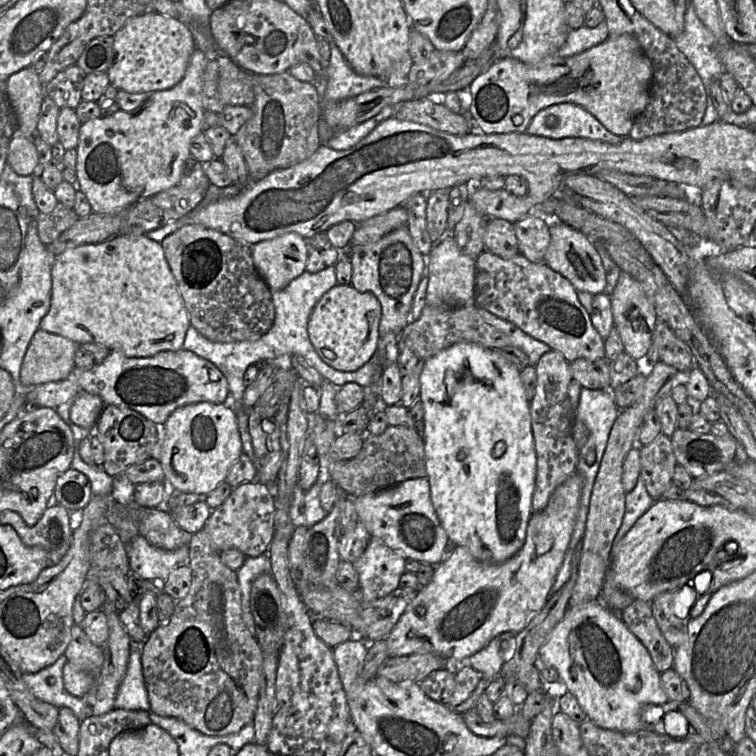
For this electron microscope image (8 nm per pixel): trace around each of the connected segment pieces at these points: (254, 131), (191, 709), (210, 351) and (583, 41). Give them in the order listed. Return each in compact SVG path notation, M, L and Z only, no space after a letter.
M284 72L252 75L254 102L252 117L233 137L240 147L251 182L265 178L271 172L286 169L311 157L320 147L319 120L321 99L313 84L299 81Z
M206 530L190 536L188 565L192 570L188 594L176 601L170 619L160 624L141 645L144 682L155 714L178 718L205 735L226 736L239 732L254 720L264 654L243 621L237 573L222 562Z
M329 266L317 273L309 273L306 270L284 289L271 292L275 308L274 324L265 335L255 341L213 342L201 335L192 325L188 328L183 349L210 361L226 377L229 396L232 399L230 407L236 414L238 429L243 428L244 433L246 433L246 423L248 425L249 420L249 411L242 406L242 399L247 387L244 383L244 374L250 365L254 365L259 360L286 360L292 355L303 356L324 377L325 381L332 383L337 388L350 382L357 383L362 387L368 387L373 383L373 376L378 369L384 369L387 362L387 353L381 353L379 349L366 364L353 372L339 371L330 367L315 351L309 339L308 322L315 305L321 297L336 285L338 284L335 267Z
M604 19L595 27L582 25L576 29L570 29L564 44L558 49L556 55L568 57L585 51L605 41L609 37L609 30Z

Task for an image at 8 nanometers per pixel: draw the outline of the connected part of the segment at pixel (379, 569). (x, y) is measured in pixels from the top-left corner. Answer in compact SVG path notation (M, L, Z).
M372 536L365 552L352 563L359 575L360 602L383 598L400 587L400 578L406 572L405 563L402 554Z

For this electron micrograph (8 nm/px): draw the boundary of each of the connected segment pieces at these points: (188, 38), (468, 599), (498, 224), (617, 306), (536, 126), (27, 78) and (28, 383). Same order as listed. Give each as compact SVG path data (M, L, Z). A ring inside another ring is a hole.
M144 12L128 19L113 35L113 59L106 74L110 85L128 93L168 90L184 77L195 49L189 25L178 18Z
M577 472L573 473L565 482L559 485L549 498L546 508L537 513L532 513L526 533L526 539L523 547L510 559L502 563L484 563L476 560L467 548L457 546L452 555L446 560L435 566L435 572L431 582L424 587L418 589L418 593L414 600L410 602L407 609L400 617L394 628L386 637L388 653L390 657L408 656L411 654L425 654L431 653L443 657L449 663L466 663L468 658L473 654L484 648L492 639L504 632L519 633L530 620L531 617L538 614L545 606L549 596L551 595L551 588L556 580L556 576L562 565L565 553L568 550L572 533L574 531L577 514L579 511L580 497L583 486L583 479ZM423 606L426 609L424 616L419 616L417 607Z
M500 218L487 219L483 230L485 250L501 258L519 254L514 223Z
M626 272L620 273L613 293L610 295L614 327L620 334L625 353L635 361L646 355L651 345L657 324L657 314L653 303L641 284Z
M571 102L553 104L538 111L525 133L550 139L581 137L610 144L624 139L607 130L585 108Z
M26 67L10 75L6 80L5 91L15 112L18 133L36 136L41 105L45 98L45 85L39 80L32 67Z
M39 328L33 335L22 362L22 385L31 388L68 378L75 367L77 346L68 338Z

